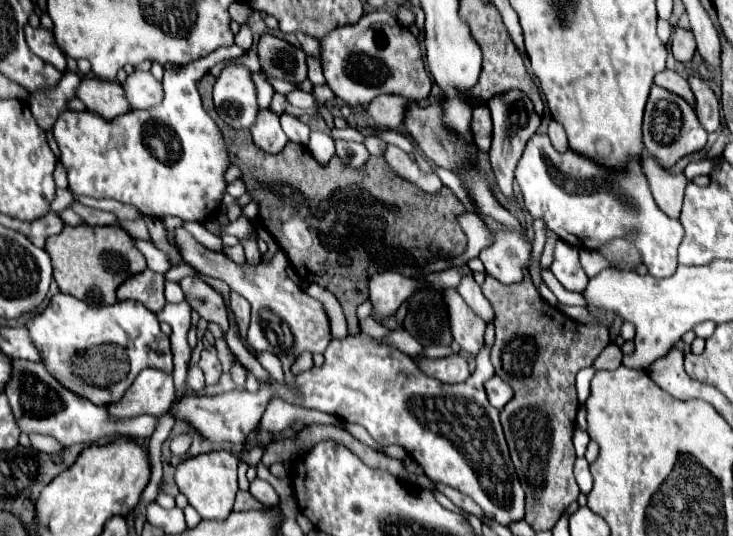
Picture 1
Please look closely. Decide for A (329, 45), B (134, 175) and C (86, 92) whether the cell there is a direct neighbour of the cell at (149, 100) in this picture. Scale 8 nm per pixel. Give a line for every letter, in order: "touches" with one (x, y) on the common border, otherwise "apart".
A: apart
B: touches (156, 104)
C: touches (125, 96)

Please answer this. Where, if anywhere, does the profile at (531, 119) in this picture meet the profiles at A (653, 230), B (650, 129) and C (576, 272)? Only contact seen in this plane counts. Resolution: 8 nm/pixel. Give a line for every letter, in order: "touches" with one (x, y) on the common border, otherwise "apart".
A: touches (521, 155)
B: apart
C: apart

